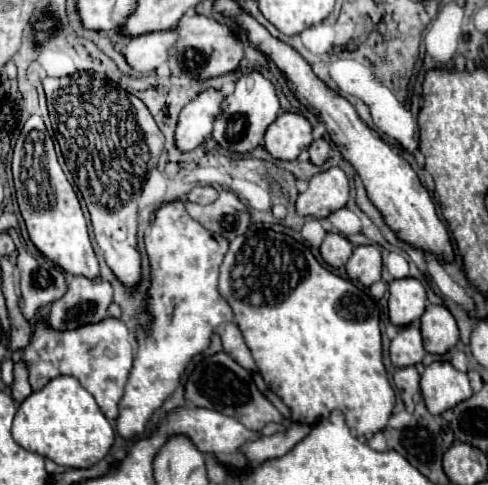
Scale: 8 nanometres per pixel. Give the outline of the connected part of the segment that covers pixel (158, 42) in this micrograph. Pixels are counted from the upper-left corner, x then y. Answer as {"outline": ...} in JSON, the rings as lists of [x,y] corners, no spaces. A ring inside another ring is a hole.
{"outline":[[[174,29],[132,37],[124,49],[128,65],[140,73],[158,69],[162,63],[168,61],[168,49],[176,41],[176,37],[178,35]]]}

